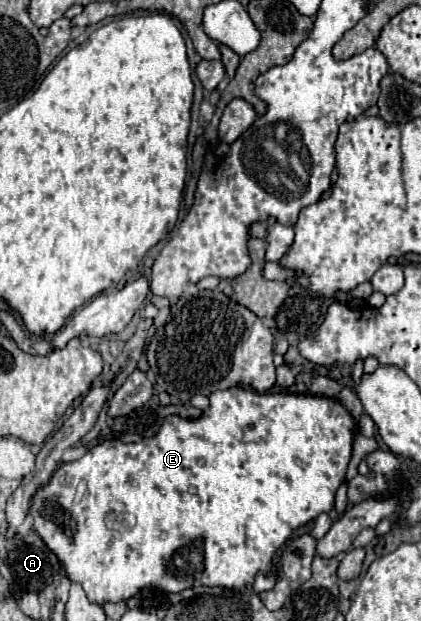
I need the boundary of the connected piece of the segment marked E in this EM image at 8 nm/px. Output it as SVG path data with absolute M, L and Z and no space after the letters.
M244 387L218 391L210 395L210 407L198 419L182 419L178 415L166 417L160 431L154 437L130 445L118 439L104 441L92 447L80 461L58 467L50 483L38 489L38 493L32 499L30 511L34 515L34 529L44 539L48 549L56 553L66 575L84 587L90 601L100 605L106 601L128 601L140 589L150 589L150 587L166 593L180 593L188 587L198 587L198 585L246 591L252 589L258 571L270 573L274 569L272 567L274 553L284 545L284 541L292 535L292 531L314 521L320 513L330 513L334 509L336 489L346 481L346 467L352 455L354 435L356 435L356 421L336 399L330 397L258 393L254 389L244 389Z

